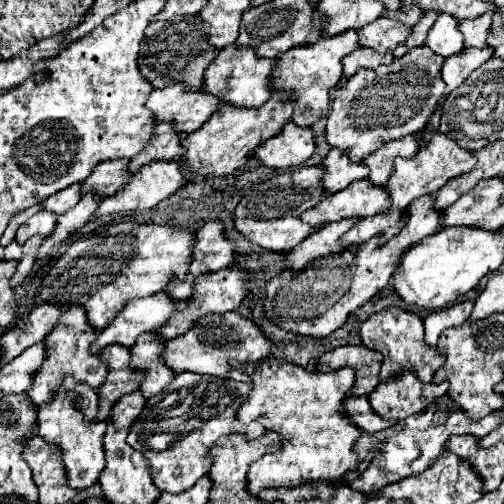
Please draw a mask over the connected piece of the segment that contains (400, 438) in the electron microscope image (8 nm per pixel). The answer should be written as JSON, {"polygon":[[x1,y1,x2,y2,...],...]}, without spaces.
{"polygon":[[448,395,438,397,422,413,416,413,416,415,412,415,408,419,402,419,402,421,394,423,392,427,388,427,388,429,384,429,380,433,364,433,360,439,356,439,356,453,360,455,360,459,366,457,368,449,380,451,380,455,372,457,372,463,368,465,368,469,364,473,348,475,348,483,346,485,352,487,354,491,372,495,372,493,376,493,376,483,368,483,368,479,376,481,376,471,384,471,388,483,396,483,396,481,400,481,400,479,404,479,408,475,416,475,416,473,428,469,434,463,438,453,444,451,444,443,446,443,446,439,450,435,458,433,458,435,484,437,484,435,488,435,492,429,496,429,500,425,500,419,502,419,502,411,486,415,484,419,474,423,474,421,470,421,466,417,464,411,460,411,460,407]]}

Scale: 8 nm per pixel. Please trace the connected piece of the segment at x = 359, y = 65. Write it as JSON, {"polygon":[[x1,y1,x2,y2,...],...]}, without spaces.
{"polygon":[[356,49,352,53,348,53,344,59,342,59,342,65,344,65,344,75,346,77,352,77,358,69,376,69,378,65,382,63,392,63,392,53,386,53,386,55,380,55,372,49]]}

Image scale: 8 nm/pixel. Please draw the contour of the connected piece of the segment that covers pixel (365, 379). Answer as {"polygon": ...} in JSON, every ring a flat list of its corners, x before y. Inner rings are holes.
{"polygon":[[344,345,324,353,316,363,316,371,326,373,352,367,356,369,356,383,348,395,370,395,370,391,380,383,380,363,382,355,378,351,372,351,364,345]]}

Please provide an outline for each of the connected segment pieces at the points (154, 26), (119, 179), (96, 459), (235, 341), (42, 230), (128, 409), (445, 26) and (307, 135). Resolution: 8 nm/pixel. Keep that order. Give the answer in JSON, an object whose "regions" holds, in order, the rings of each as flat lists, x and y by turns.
{"regions":[[[198,15,152,21,144,29,144,39,140,43,140,73,152,83,152,87,168,87,174,83,184,83,192,89,202,87,204,71,216,57,216,49,208,43,208,29,210,27]],[[110,159,96,165,96,171,82,183,82,195,94,193,100,197,112,195,112,191,118,191,128,181,130,173,126,171,128,159]],[[66,377,56,397,38,409,40,435,44,437,46,443,52,443,60,449,62,463,68,475,68,487,78,491,92,487,98,481,102,469,106,467,102,439,108,423,106,421,92,423,90,419,96,415,96,411,98,411,96,391,84,383,78,383,72,377]],[[232,311,228,315,206,315,196,323,196,327,190,327,188,333,170,339,164,343,162,361,174,371,174,373,200,373,200,375,212,375,212,377,226,377,230,379,230,359,234,363,252,363,258,359,266,359,274,351,272,341,262,335,262,331,240,313]],[[38,211,38,213,34,213,18,231,16,231,16,241,20,243,20,245,24,245,30,237,34,237,34,235,44,235,44,237,48,237,50,233,52,233,52,229,56,227,56,215,52,215,52,213,48,213,48,211]],[[134,391,130,395,120,397,120,401,116,401,116,407,112,407,112,425,116,429,126,429,132,425,132,421,140,415,140,411,144,409,146,399,140,395,140,391]],[[440,15,436,23,432,25,432,31,428,31,428,39,424,45,444,59,460,53,462,51,462,33,458,29,458,21,450,15]],[[288,121,280,135,264,141,256,149,256,157,262,165,272,169,296,167,308,161,314,153,314,135,310,127,298,127,296,123]]]}

